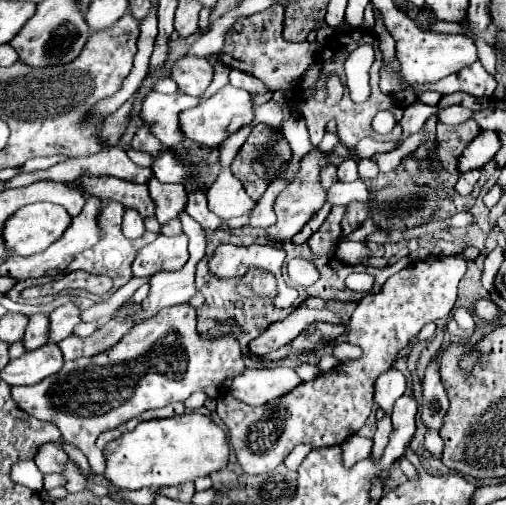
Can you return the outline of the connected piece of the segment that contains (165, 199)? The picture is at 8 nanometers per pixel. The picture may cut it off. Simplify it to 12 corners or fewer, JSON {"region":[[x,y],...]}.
{"region":[[149,179],[157,221],[175,219],[187,205],[181,183]]}

